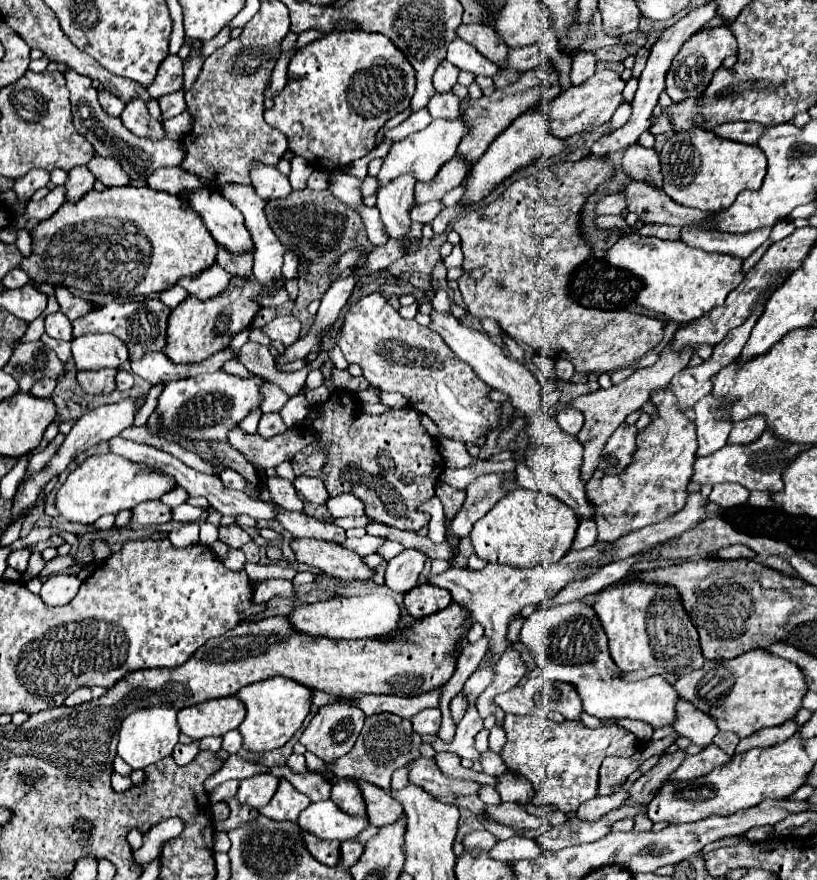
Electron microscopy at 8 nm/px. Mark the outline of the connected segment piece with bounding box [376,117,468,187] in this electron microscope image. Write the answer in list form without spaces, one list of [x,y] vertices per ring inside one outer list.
[[[458,117],[456,121],[434,119],[424,131],[412,133],[404,141],[394,143],[390,147],[386,159],[384,159],[384,165],[382,165],[380,173],[376,175],[378,187],[384,187],[386,183],[394,181],[396,177],[400,177],[404,173],[412,173],[412,177],[416,181],[432,181],[436,177],[436,173],[440,171],[440,167],[454,157],[454,151],[458,149],[458,143],[466,135],[466,131],[468,131],[468,127],[464,125],[462,117]]]

